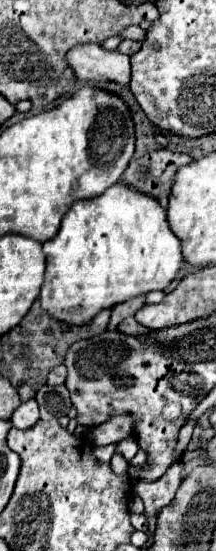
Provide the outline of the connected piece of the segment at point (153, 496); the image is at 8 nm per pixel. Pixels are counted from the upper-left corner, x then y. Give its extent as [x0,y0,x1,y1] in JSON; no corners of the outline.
[135,462,185,534]

